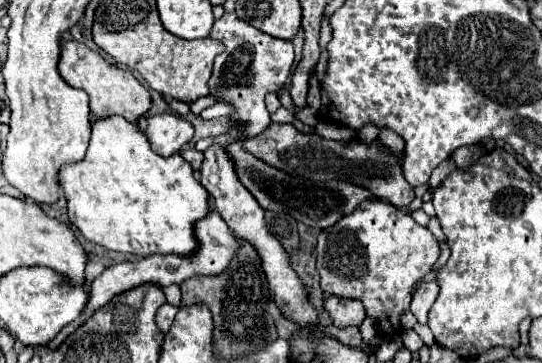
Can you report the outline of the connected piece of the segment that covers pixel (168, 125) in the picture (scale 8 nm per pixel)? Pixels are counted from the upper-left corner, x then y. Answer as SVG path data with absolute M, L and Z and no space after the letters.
M159 113L147 119L145 135L149 137L155 153L169 157L175 151L181 151L193 139L193 125L173 113Z

